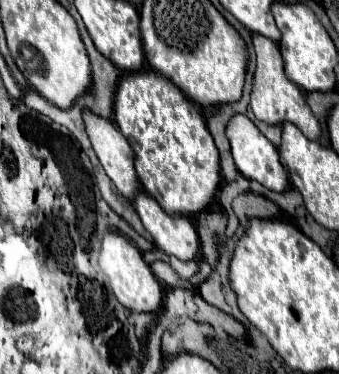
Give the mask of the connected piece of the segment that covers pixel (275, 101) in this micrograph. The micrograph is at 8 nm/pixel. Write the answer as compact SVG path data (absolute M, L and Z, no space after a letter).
M254 35L254 51L258 59L258 67L254 73L254 87L252 87L252 111L256 119L266 121L270 125L280 125L282 121L294 123L308 139L318 139L320 137L320 125L316 117L312 115L310 107L306 105L304 93L294 85L286 75L284 75L284 63L282 55L278 51L278 43L270 41L264 35Z

